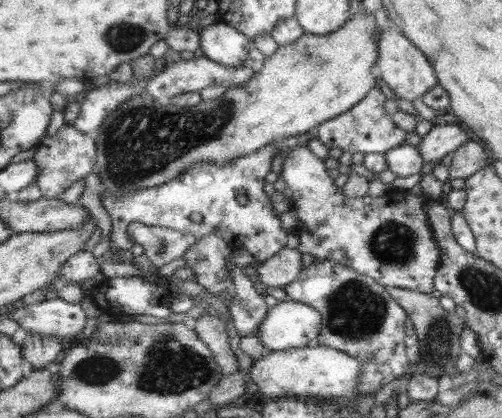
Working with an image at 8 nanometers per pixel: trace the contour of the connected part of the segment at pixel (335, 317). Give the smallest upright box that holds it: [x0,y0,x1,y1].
[283,261,410,394]

